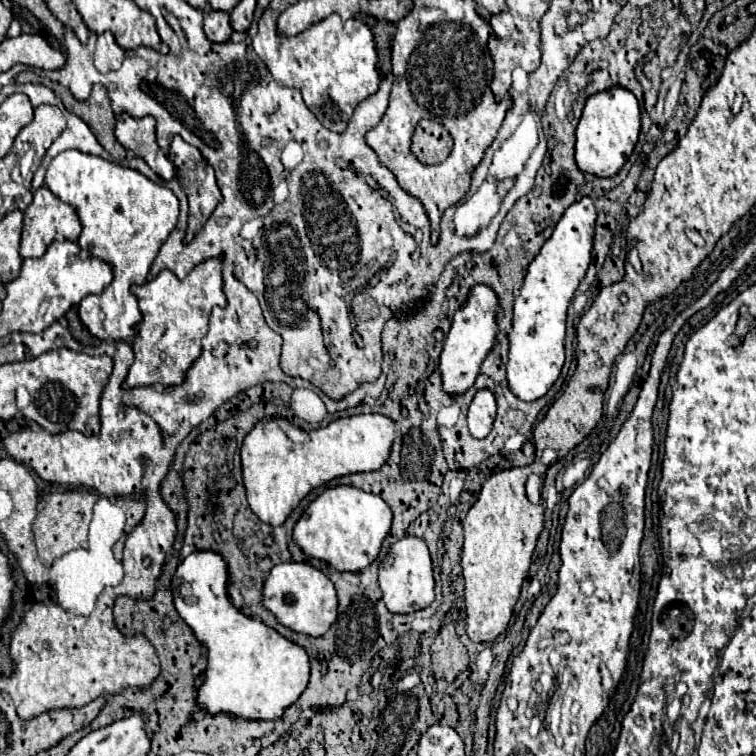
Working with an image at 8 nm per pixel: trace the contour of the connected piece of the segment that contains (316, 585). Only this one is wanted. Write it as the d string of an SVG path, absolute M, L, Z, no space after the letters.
M287 562L275 566L263 586L263 604L281 624L309 636L323 636L337 620L337 594L333 582L317 568L305 562Z

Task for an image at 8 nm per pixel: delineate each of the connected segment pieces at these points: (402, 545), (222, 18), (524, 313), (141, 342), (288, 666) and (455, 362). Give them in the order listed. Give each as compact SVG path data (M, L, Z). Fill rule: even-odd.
M405 536L395 542L385 560L379 564L379 586L383 592L383 602L393 614L409 614L427 608L435 598L435 580L427 544L415 536Z
M209 12L205 16L203 28L205 28L205 36L211 42L229 42L229 38L233 34L233 28L229 24L229 14L227 12Z
M583 198L565 210L551 238L543 244L541 252L531 262L521 294L513 304L513 322L509 332L509 354L507 354L509 356L507 382L509 390L525 402L533 402L545 396L561 374L565 362L563 342L565 342L567 306L591 262L591 246L593 246L591 240L593 240L595 218L597 212L591 198Z
M211 258L193 268L193 272L179 280L173 272L163 270L151 282L133 288L143 314L133 342L135 362L129 368L125 388L137 386L175 386L185 380L185 372L201 354L201 340L207 334L209 314L213 306L225 300L223 294L222 258Z
M193 552L189 554L173 574L175 578L175 590L173 600L179 616L189 624L193 634L199 642L207 646L207 670L205 670L205 682L201 684L197 692L197 706L205 708L209 714L227 712L231 716L241 716L249 720L277 720L281 718L283 710L291 706L307 688L309 682L309 654L299 646L281 636L277 630L269 628L261 620L245 616L239 608L233 608L233 602L227 594L227 580L229 580L229 568L225 564L223 556L217 556L217 552Z
M483 284L475 286L469 292L467 302L455 312L451 330L449 330L443 350L441 350L441 362L439 362L441 382L443 382L443 390L447 394L459 396L459 394L465 394L473 386L483 358L495 344L495 332L497 332L495 314L497 314L497 296L493 294L491 288L487 288Z

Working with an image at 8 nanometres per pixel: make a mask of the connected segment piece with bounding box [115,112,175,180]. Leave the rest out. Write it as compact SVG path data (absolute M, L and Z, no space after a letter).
M127 112L119 114L115 136L123 144L123 148L133 150L137 156L141 156L149 164L149 168L157 172L163 180L173 178L175 166L155 142L155 118L153 116L133 118Z

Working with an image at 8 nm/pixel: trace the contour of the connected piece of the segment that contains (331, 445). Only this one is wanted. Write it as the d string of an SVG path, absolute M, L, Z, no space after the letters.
M357 414L333 420L319 430L311 430L307 444L291 442L277 426L277 418L263 418L245 436L241 446L247 502L261 522L281 526L313 488L345 474L379 470L389 458L393 438L395 424L383 414Z

